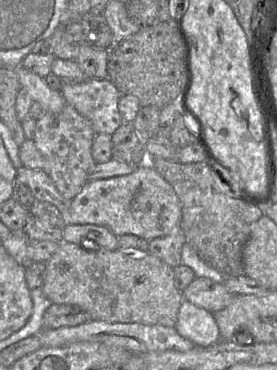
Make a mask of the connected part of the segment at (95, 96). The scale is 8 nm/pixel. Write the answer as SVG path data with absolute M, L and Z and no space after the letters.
M108 78L63 85L61 94L67 104L91 122L96 134L112 135L123 123L118 108L121 94Z

